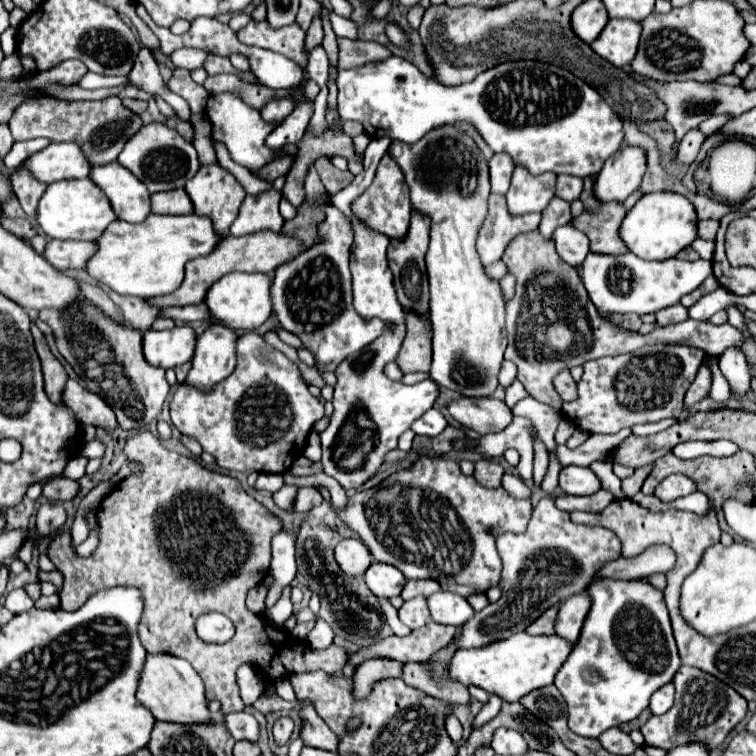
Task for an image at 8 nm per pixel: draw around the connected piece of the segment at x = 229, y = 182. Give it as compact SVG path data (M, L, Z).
M210 164L210 166L200 166L198 174L188 182L186 192L194 204L194 212L200 216L210 216L214 222L214 228L218 230L218 234L228 234L230 224L236 220L240 204L246 196L246 190L242 188L242 184L220 164Z

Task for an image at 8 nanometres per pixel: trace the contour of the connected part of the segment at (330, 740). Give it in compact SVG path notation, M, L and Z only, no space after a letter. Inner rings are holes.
M304 706L300 710L300 718L304 722L304 730L300 732L304 746L328 750L328 752L338 752L340 738L336 738L336 734L322 722L322 718L316 714L314 706Z

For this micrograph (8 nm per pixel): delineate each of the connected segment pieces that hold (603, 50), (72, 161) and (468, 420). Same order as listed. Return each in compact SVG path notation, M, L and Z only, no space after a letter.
M612 18L590 46L598 56L620 68L632 62L638 50L638 42L640 22L632 22L628 18Z
M50 144L48 148L30 156L24 166L36 180L46 184L70 178L88 178L92 168L76 144Z
M458 398L448 402L450 416L480 436L502 432L512 418L512 410L496 398Z

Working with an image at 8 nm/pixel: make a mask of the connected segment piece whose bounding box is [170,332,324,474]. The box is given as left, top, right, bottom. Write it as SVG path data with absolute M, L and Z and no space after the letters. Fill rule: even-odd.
M254 332L238 338L238 366L230 378L209 393L179 383L170 400L172 424L182 434L196 438L220 468L242 472L284 474L302 456L304 442L322 416L324 406L308 392L298 366L272 346L268 360L268 344Z

